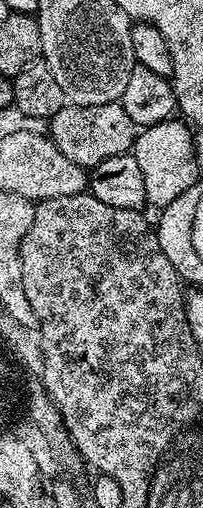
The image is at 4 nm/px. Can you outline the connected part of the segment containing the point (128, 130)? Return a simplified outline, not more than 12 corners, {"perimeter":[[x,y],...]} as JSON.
{"perimeter":[[119,101],[68,103],[50,117],[65,159],[94,167],[131,153],[137,127]]}

